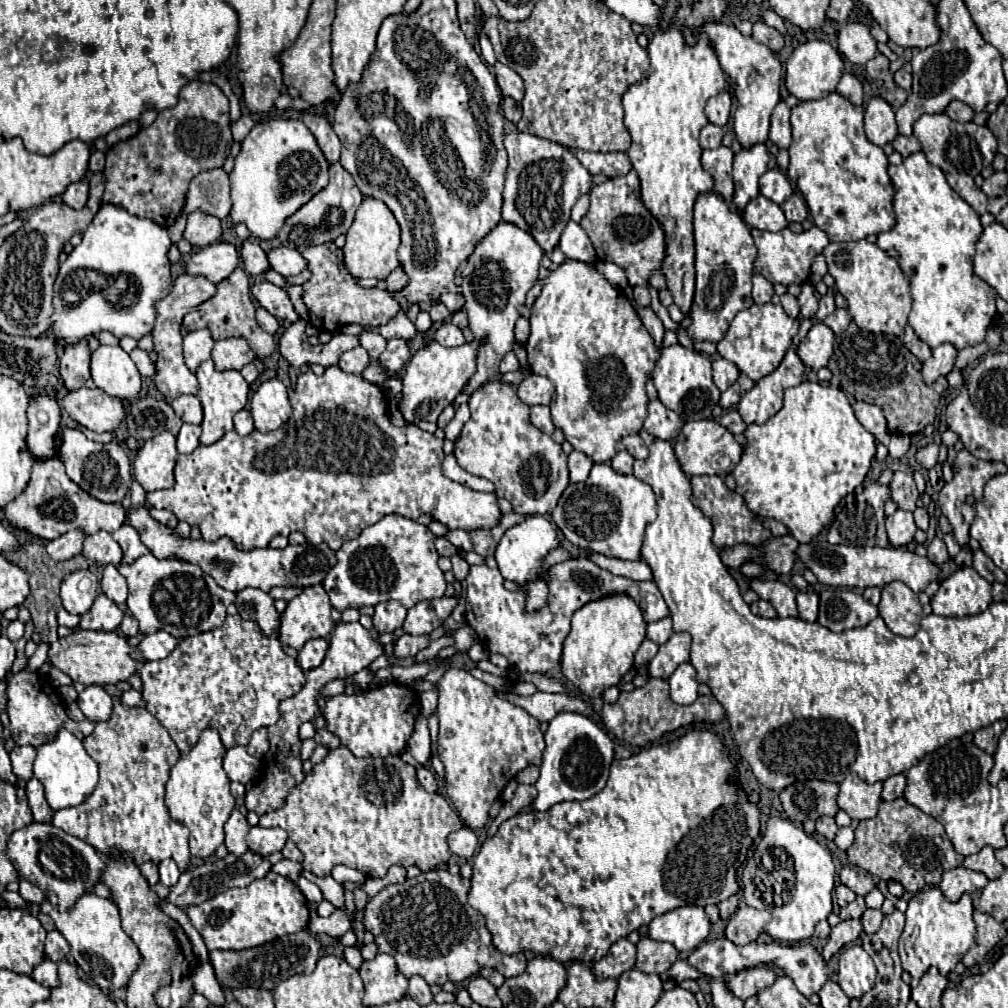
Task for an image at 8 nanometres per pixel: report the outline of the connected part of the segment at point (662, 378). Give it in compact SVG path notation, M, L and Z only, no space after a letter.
M674 344L662 348L662 356L656 360L652 370L652 380L658 392L658 400L666 404L666 408L674 410L684 420L706 420L712 414L712 408L720 400L720 390L712 382L712 366L710 358L704 354L694 354L692 350Z

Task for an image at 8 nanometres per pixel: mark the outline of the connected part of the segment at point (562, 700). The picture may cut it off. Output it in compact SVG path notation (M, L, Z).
M541 691L527 697L518 696L514 692L496 692L496 694L504 700L510 700L510 702L518 704L518 706L524 706L528 713L538 720L548 720L550 722L558 712L580 712L580 714L590 716L596 722L600 720L582 698L568 698L568 696L562 696L562 694Z

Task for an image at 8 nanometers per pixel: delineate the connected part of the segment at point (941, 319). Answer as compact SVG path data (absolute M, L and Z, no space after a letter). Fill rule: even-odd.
M922 152L904 158L900 166L890 166L888 174L896 192L896 224L892 230L878 234L876 246L896 256L910 282L914 308L908 324L930 348L944 342L954 344L958 350L980 344L996 320L996 292L984 280L976 278L972 270L974 246L982 234L980 216L948 186L944 172L926 162Z

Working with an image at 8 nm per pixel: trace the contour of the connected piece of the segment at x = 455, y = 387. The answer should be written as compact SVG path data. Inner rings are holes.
M478 340L466 342L458 348L446 348L438 342L432 342L428 348L420 348L408 362L406 372L402 376L404 388L402 388L402 400L400 400L400 412L408 424L426 420L436 422L442 410L454 402L454 398L462 392L462 388L468 384L470 376L476 370L476 352L478 352Z

